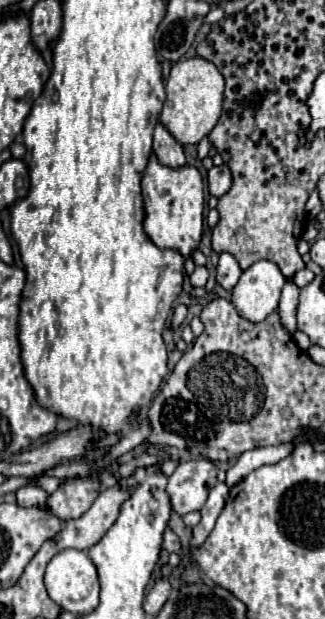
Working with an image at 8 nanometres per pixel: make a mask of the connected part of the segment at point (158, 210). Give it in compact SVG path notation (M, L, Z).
M150 156L148 168L142 178L144 198L144 232L158 248L178 250L182 256L190 256L202 240L204 232L204 186L202 176L194 166L166 168L158 164L156 156Z

